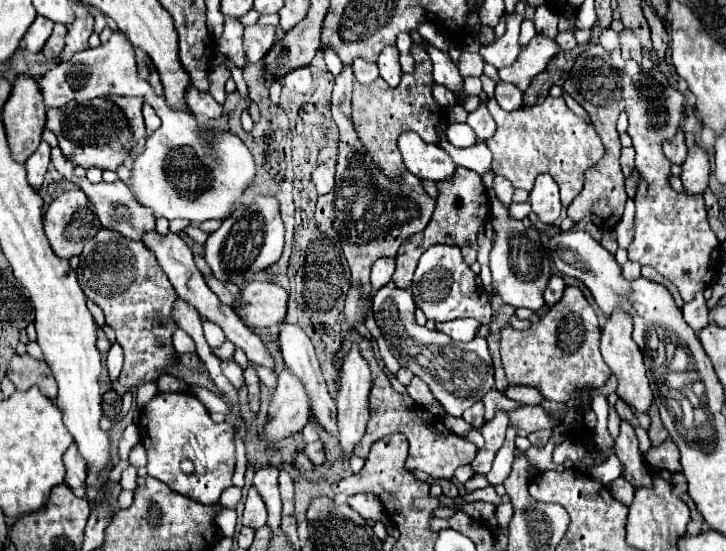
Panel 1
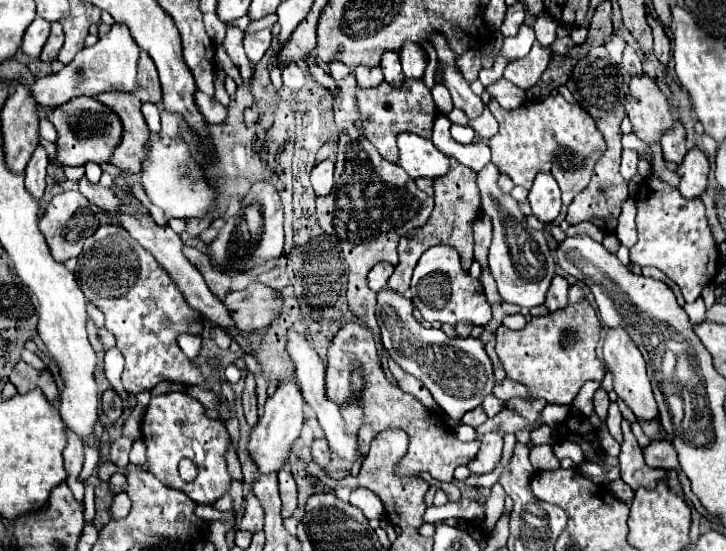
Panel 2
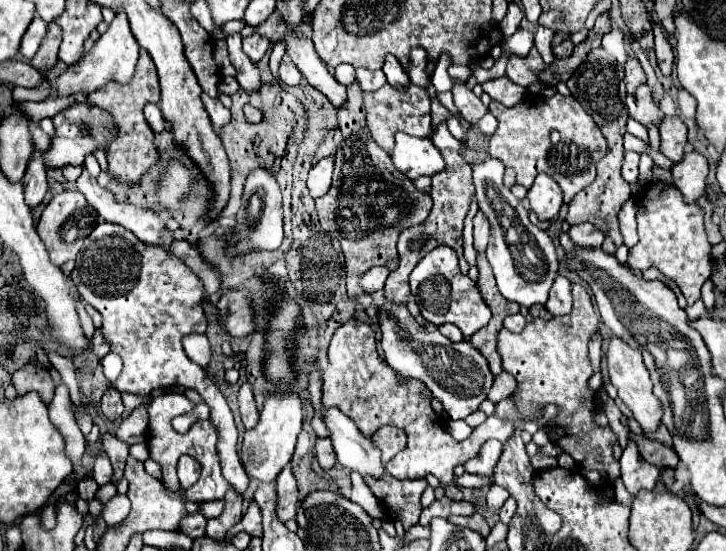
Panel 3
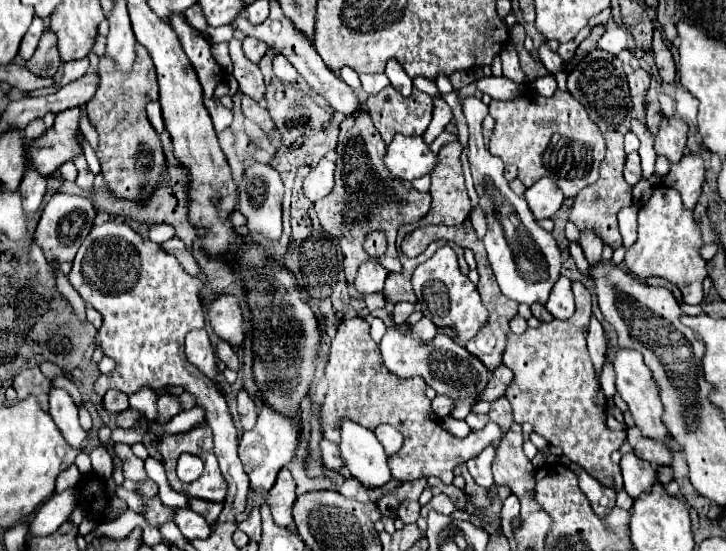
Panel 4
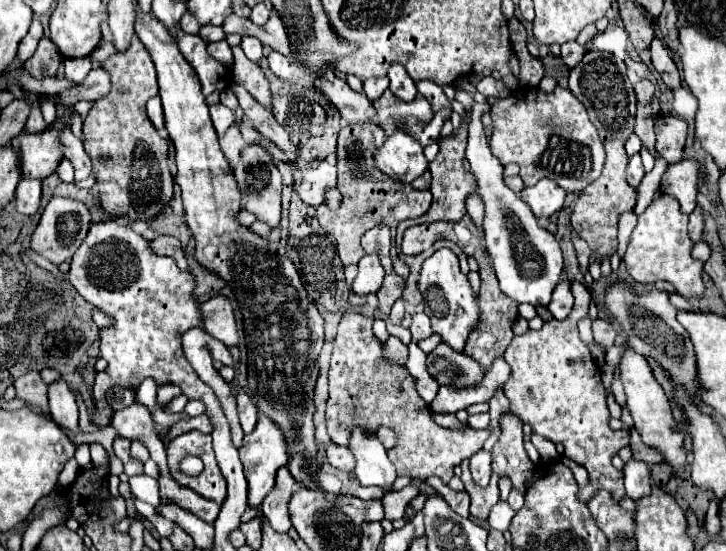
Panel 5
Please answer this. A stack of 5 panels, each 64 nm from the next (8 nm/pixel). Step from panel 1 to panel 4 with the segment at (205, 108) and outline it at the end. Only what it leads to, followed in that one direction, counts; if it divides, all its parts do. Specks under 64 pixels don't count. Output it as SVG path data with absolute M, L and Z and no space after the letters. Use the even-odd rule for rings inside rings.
M204 98L204 104L206 104L206 108L208 108L210 116L212 116L216 132L222 132L224 128L230 126L230 122L232 122L232 110L222 106L222 102L214 100L214 98Z

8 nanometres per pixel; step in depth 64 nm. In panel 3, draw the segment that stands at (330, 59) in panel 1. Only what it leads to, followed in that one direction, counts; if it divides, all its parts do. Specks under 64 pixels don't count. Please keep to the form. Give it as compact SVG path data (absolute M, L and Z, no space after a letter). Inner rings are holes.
M340 64L338 68L334 68L334 78L340 82L340 84L350 84L354 82L354 66L348 66L348 64Z

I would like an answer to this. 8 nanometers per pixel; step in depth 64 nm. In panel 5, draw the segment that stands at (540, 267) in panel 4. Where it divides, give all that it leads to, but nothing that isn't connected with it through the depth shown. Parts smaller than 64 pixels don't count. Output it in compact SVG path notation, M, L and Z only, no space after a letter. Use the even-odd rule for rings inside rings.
M474 102L468 122L468 148L466 158L472 166L472 174L478 182L476 192L480 194L486 214L484 214L484 234L486 234L486 250L492 258L500 290L512 298L514 302L522 304L528 302L532 306L548 306L554 286L560 282L562 274L562 252L556 238L538 224L536 216L528 208L528 204L514 194L502 178L504 166L500 160L490 152L488 138L482 130L482 114L488 112L486 104Z

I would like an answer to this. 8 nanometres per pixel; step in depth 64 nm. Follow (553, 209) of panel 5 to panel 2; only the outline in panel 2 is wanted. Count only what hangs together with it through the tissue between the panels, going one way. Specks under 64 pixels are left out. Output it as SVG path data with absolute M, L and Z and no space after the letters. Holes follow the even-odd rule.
M550 174L536 176L534 186L530 188L530 194L528 194L528 202L532 206L532 214L540 222L554 222L562 208L560 188L556 180Z

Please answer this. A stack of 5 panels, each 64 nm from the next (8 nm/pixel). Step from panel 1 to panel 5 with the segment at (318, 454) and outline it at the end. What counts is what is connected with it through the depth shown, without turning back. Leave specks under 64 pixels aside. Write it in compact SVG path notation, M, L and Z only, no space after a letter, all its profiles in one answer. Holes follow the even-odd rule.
M328 444L326 446L326 458L330 462L330 466L344 470L344 472L352 472L352 454L348 452L346 446L338 446L338 444Z

